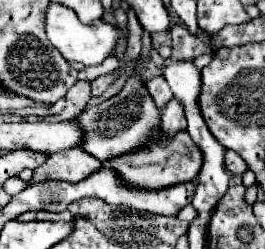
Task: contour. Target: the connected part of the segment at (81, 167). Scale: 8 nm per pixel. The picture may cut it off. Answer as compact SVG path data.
M69 148L51 154L43 166L33 170L29 184L35 184L39 180L79 182L101 168L101 160L95 160L95 156L91 156L89 152L83 152L83 148Z

